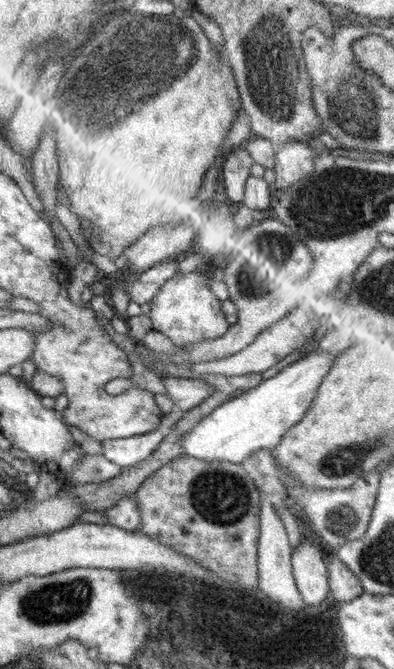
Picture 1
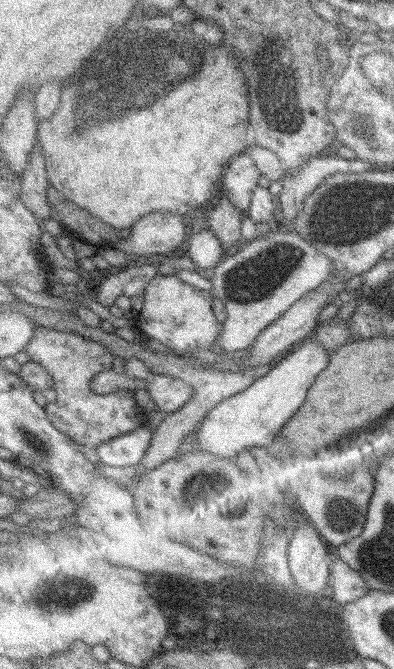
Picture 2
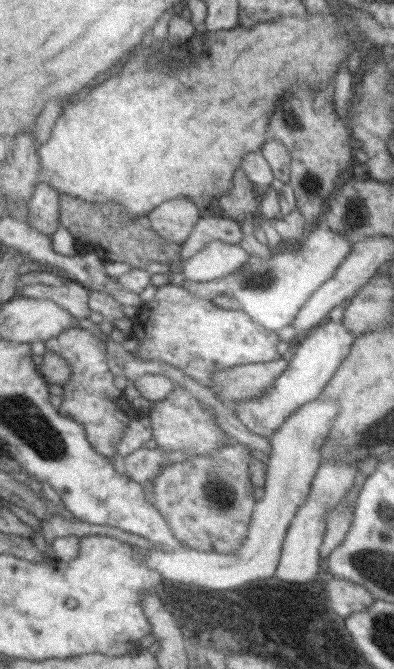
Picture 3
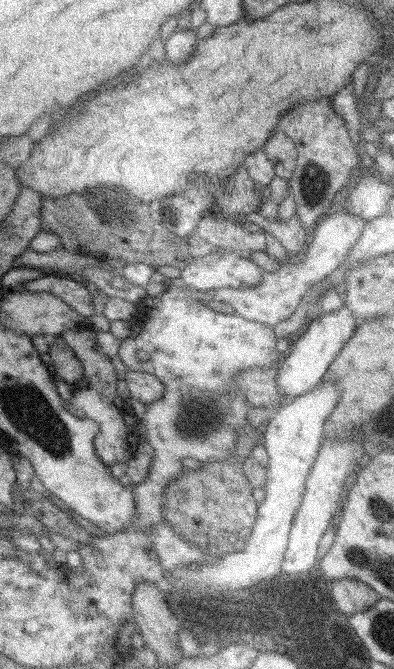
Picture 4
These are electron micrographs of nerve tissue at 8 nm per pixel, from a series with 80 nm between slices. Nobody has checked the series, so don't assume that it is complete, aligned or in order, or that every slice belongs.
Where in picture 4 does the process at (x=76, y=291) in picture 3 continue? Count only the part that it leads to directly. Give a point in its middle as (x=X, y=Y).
(x=76, y=292)

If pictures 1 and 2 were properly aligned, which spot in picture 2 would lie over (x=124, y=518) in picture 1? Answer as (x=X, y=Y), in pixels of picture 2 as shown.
(x=117, y=524)

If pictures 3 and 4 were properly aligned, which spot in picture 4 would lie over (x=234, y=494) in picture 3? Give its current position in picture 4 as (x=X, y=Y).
(x=236, y=496)

